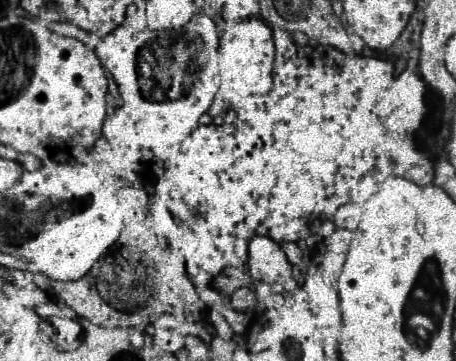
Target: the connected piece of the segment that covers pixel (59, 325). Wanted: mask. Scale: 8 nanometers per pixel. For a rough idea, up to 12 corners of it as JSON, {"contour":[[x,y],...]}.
{"contour":[[49,318],[61,342],[77,342],[81,322],[77,318]]}

